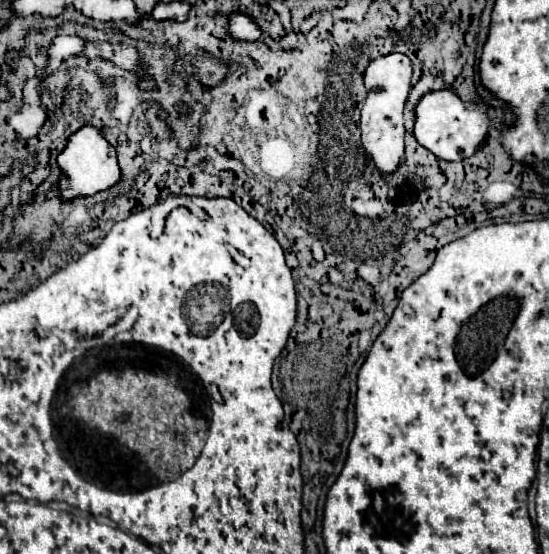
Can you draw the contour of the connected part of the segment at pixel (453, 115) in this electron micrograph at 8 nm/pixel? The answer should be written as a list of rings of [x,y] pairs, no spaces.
[[[435,90],[421,98],[417,106],[417,122],[413,134],[417,142],[441,160],[465,160],[475,154],[477,146],[489,136],[489,116],[481,110],[467,108],[453,90]]]

